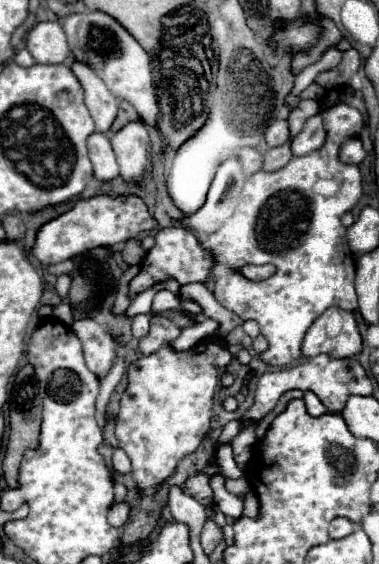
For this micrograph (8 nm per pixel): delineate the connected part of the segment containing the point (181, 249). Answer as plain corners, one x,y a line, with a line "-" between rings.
172,226
172,228
162,228
156,234
156,246
146,254
140,274
130,282
130,298
138,296
146,288
154,286
156,282
164,282
168,278
176,278
180,284
190,284
190,282
204,282
210,274
210,268
214,266
214,258
200,246
196,236
182,228
182,226

